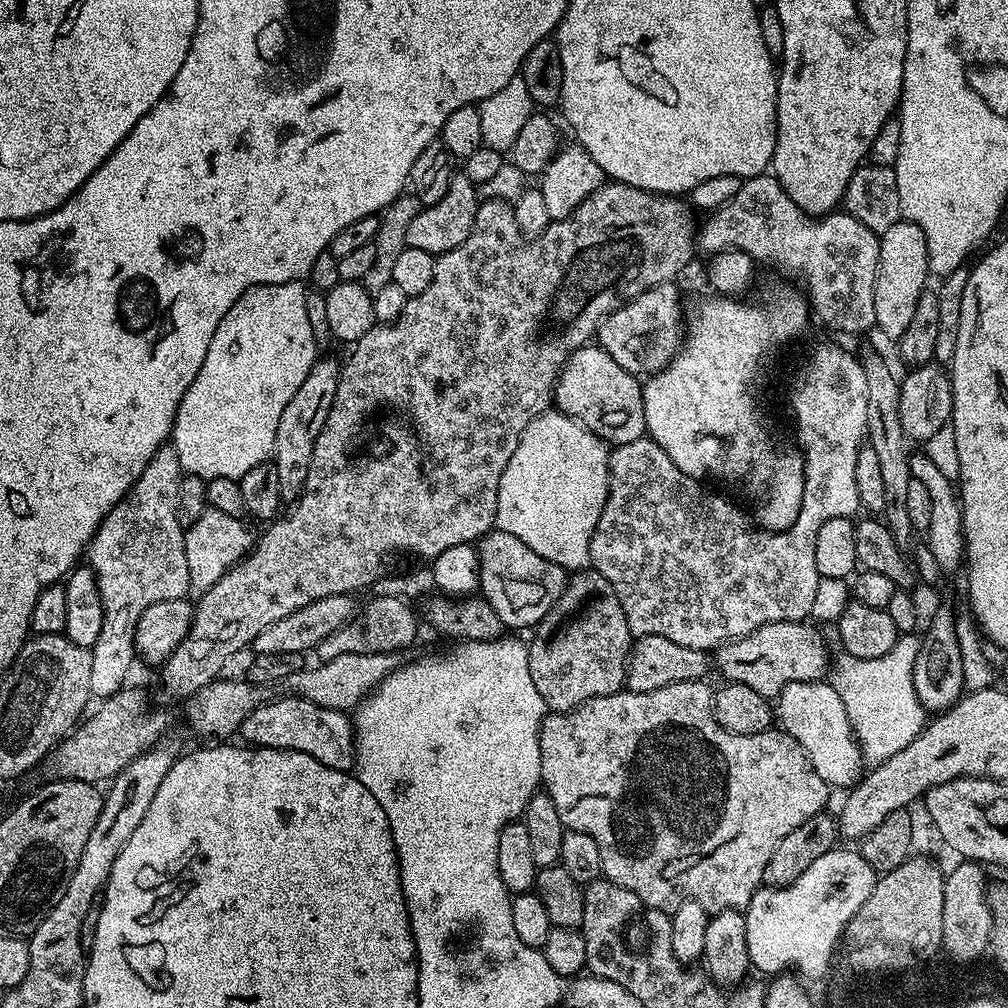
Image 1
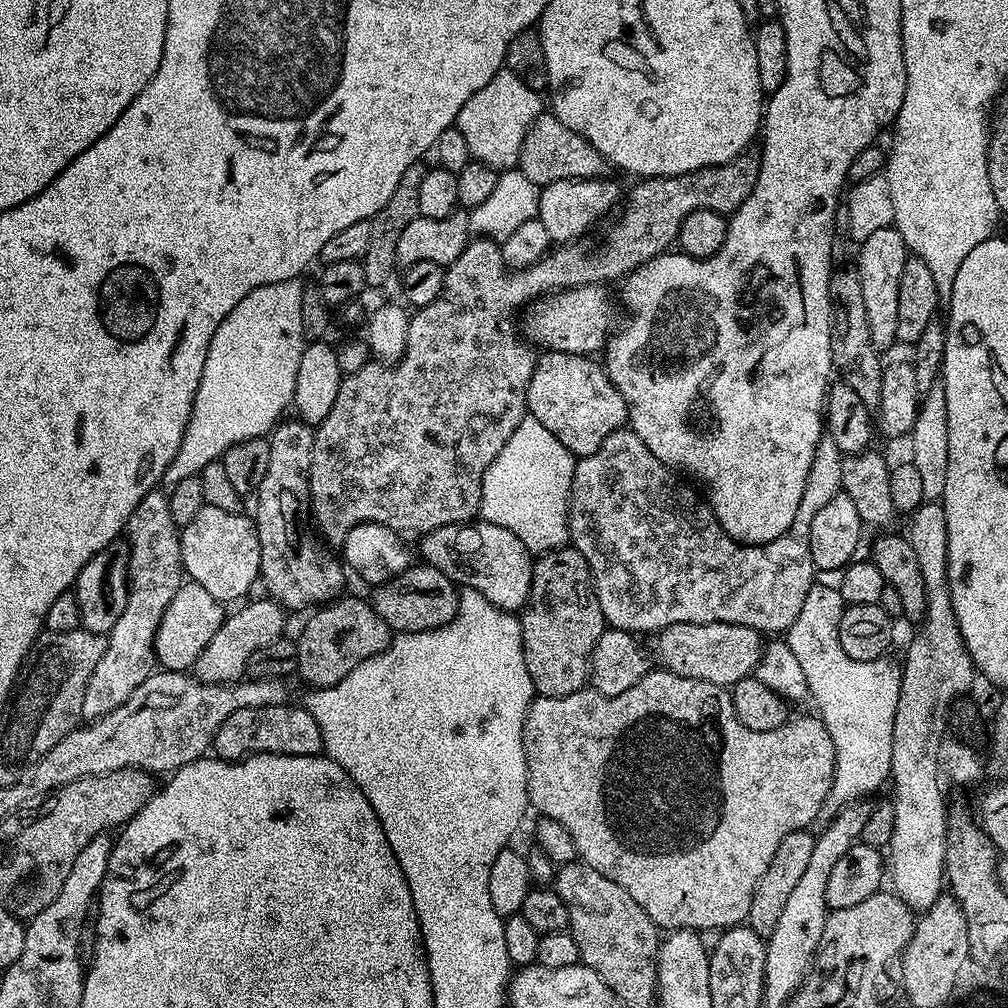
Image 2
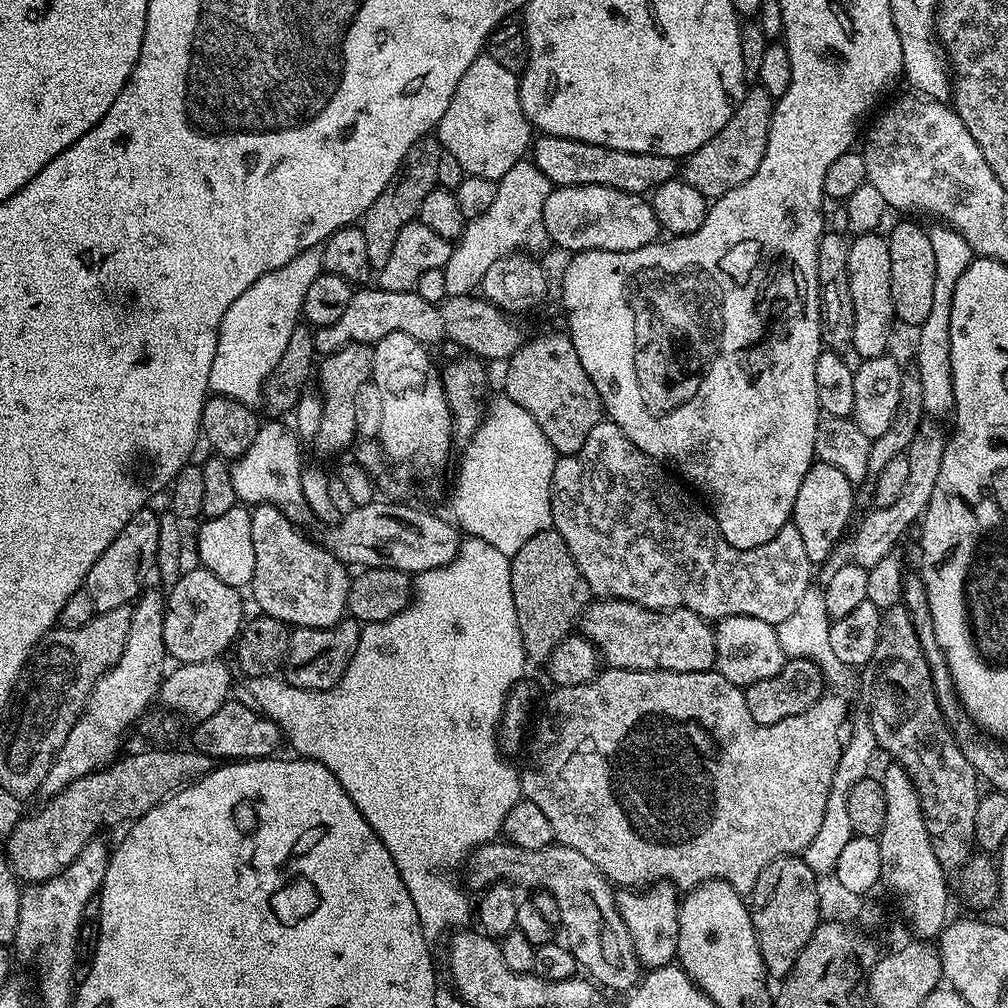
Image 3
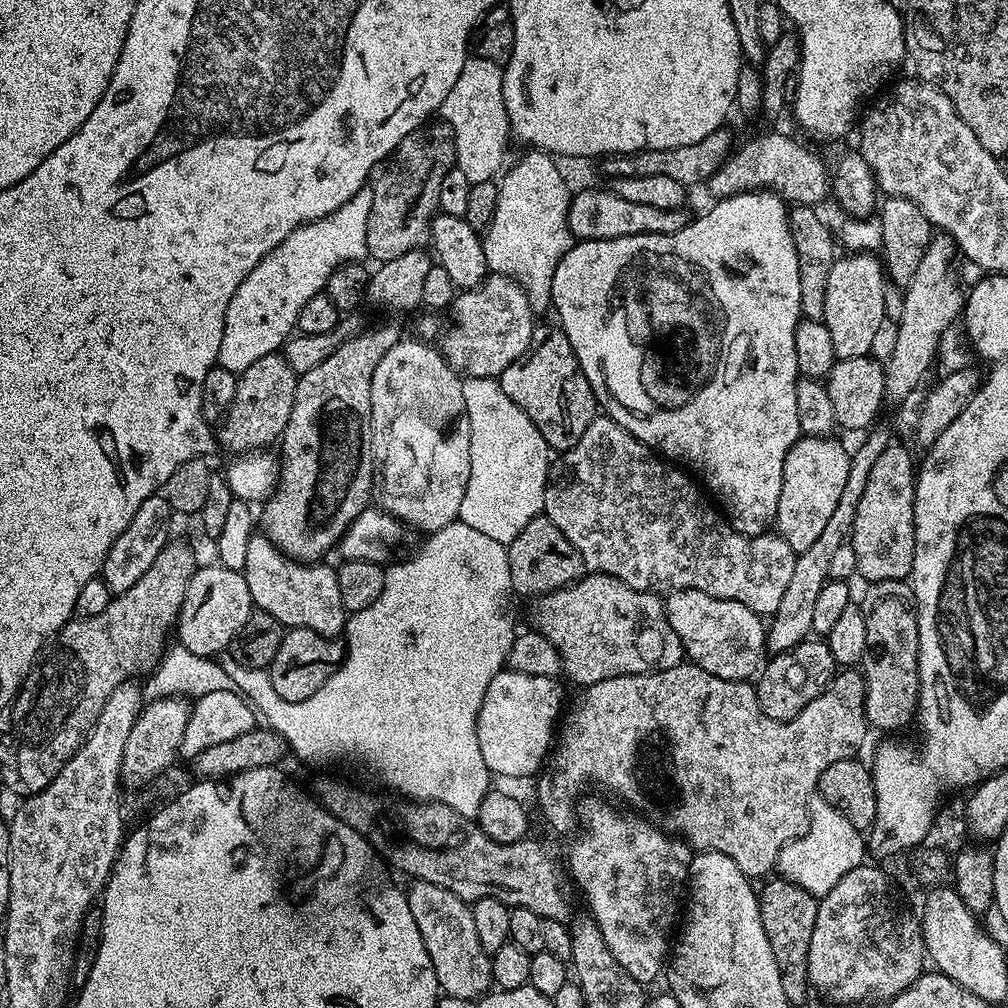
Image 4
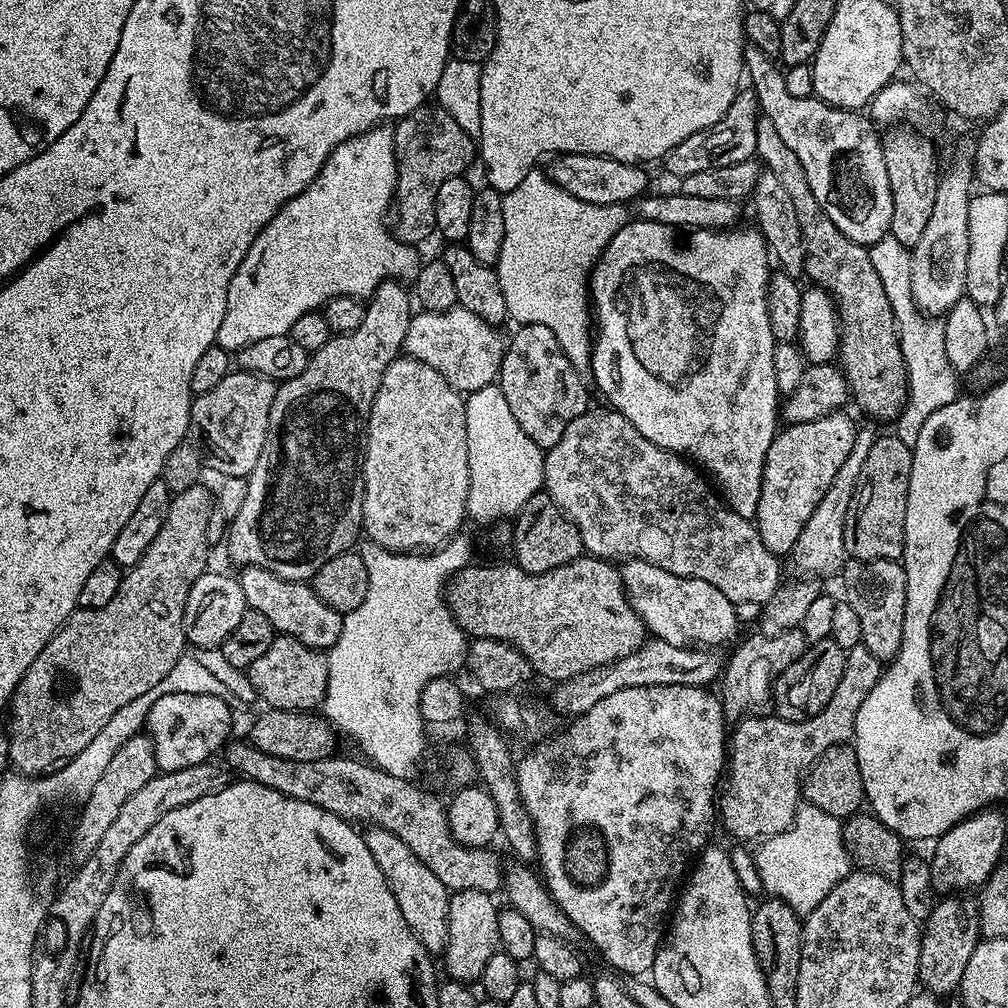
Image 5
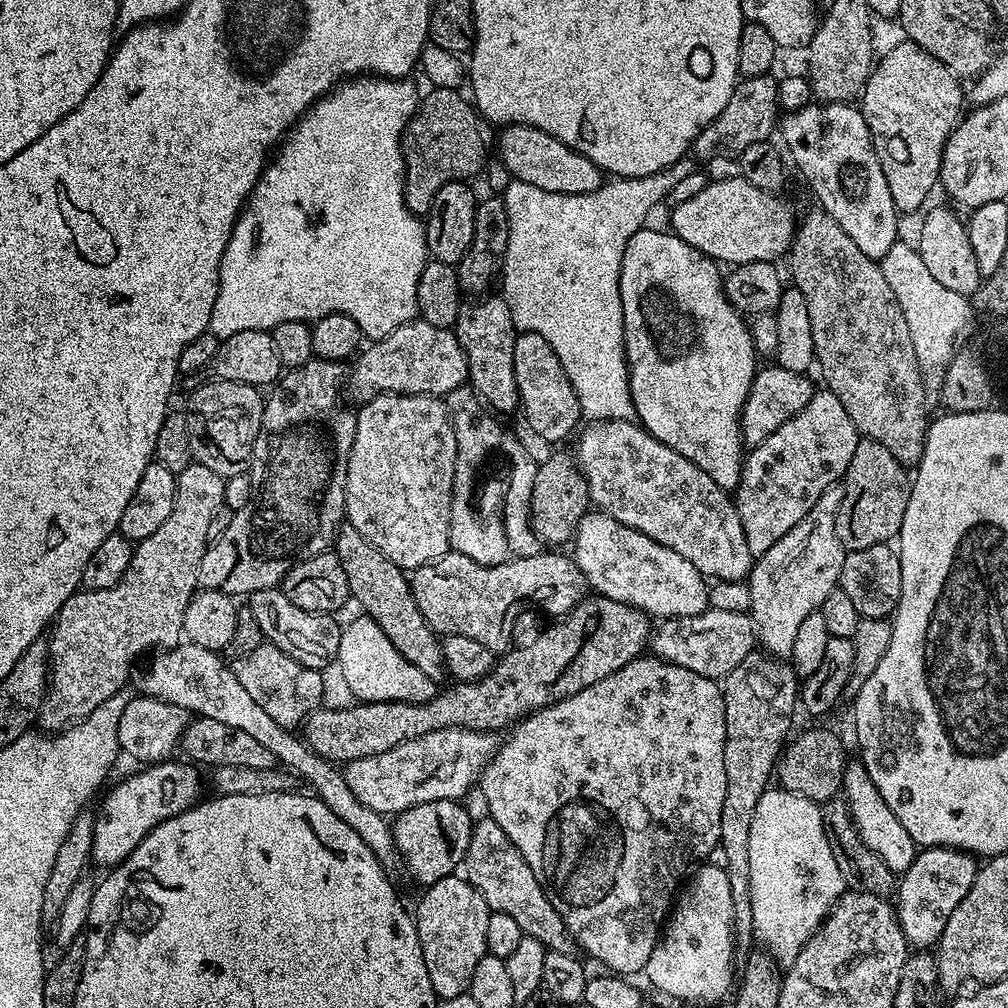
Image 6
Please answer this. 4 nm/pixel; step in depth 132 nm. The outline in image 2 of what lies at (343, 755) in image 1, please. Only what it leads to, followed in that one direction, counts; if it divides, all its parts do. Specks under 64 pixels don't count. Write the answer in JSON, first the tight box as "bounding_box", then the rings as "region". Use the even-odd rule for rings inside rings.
{"bounding_box":[212,703,324,760],"region":[[[295,703],[279,704],[278,706],[262,706],[261,708],[239,708],[218,726],[218,734],[214,738],[212,748],[215,755],[222,760],[244,760],[248,756],[258,754],[290,754],[291,756],[319,756],[324,752],[322,730],[318,730],[318,722],[302,706]]]}

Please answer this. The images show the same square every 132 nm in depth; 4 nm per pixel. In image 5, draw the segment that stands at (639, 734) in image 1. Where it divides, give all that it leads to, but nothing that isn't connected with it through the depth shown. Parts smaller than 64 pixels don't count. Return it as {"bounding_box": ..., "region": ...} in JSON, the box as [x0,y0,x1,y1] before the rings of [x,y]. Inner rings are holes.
{"bounding_box":[718,644,882,841],"region":[[[859,644],[845,651],[846,666],[842,670],[842,678],[838,681],[838,687],[830,702],[818,714],[814,714],[805,720],[784,720],[775,714],[762,716],[745,715],[739,721],[740,725],[730,732],[730,755],[726,760],[726,788],[732,796],[721,795],[718,800],[718,820],[724,828],[736,840],[763,841],[769,836],[784,832],[796,818],[796,810],[802,803],[802,777],[808,769],[815,764],[816,759],[830,746],[847,744],[852,740],[854,722],[862,702],[866,702],[866,694],[874,690],[874,686],[880,681],[882,662],[866,650],[864,644]]]}

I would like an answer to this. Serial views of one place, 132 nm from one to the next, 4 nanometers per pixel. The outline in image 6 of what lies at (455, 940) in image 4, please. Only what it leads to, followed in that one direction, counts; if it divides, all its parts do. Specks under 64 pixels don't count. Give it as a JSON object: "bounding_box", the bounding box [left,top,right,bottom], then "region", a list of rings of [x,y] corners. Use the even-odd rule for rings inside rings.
{"bounding_box":[144,642,401,874],"region":[[[181,642],[155,656],[158,656],[154,660],[156,665],[153,666],[144,688],[145,695],[158,697],[160,701],[182,706],[193,715],[217,719],[218,722],[253,735],[276,756],[285,769],[291,770],[316,787],[314,792],[319,800],[330,810],[334,810],[334,814],[338,814],[338,818],[342,818],[342,822],[346,822],[346,826],[350,826],[350,830],[354,830],[366,842],[366,846],[370,846],[374,858],[385,873],[392,874],[396,867],[401,867],[400,851],[396,849],[392,826],[386,816],[363,805],[351,793],[341,769],[333,761],[322,758],[301,737],[296,738],[293,731],[278,726],[278,722],[270,718],[270,714],[243,689],[231,667],[222,662],[223,657],[219,653],[191,642]]]}

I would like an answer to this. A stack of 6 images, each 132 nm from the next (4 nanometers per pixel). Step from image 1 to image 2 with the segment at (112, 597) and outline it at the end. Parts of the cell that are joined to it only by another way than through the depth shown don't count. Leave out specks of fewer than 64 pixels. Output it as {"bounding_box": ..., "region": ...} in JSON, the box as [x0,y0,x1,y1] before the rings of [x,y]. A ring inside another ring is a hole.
{"bounding_box":[80,490,186,722],"region":[[[154,490],[138,502],[128,519],[126,543],[129,583],[126,610],[122,610],[122,618],[114,622],[114,630],[108,632],[108,648],[102,658],[98,658],[98,666],[94,666],[94,674],[90,674],[90,682],[86,682],[86,690],[80,697],[80,714],[88,722],[101,720],[110,710],[118,710],[118,706],[152,676],[157,667],[154,638],[162,614],[166,614],[166,606],[170,606],[174,594],[178,594],[186,580],[180,553],[180,528],[170,514],[170,502],[163,491]]]}

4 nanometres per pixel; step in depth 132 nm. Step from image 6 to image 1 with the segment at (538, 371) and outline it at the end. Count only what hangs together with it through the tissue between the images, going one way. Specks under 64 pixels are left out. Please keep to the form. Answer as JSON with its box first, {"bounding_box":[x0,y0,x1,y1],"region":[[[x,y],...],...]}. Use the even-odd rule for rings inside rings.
{"bounding_box":[554,342,648,446],"region":[[[596,342],[585,344],[584,347],[572,353],[572,357],[566,361],[564,369],[560,371],[560,376],[556,379],[554,404],[562,414],[578,421],[583,428],[590,430],[612,446],[645,439],[648,430],[641,381],[631,372],[622,370],[622,366],[618,366],[618,362],[614,362],[614,358],[610,358],[610,354],[606,354],[606,350]]]}

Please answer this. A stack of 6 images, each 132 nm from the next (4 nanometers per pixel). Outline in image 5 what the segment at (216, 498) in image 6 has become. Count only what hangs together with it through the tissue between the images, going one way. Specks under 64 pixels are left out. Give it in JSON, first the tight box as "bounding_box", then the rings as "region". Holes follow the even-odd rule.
{"bounding_box":[6,483,214,776],"region":[[[198,483],[190,486],[190,490],[182,490],[173,495],[170,510],[166,514],[166,522],[162,522],[162,530],[158,530],[158,538],[154,538],[154,542],[150,542],[146,554],[142,554],[142,558],[137,564],[123,573],[118,586],[118,594],[114,594],[113,600],[106,602],[106,606],[101,608],[77,608],[76,611],[71,612],[68,615],[68,621],[52,635],[50,642],[46,642],[42,654],[38,654],[38,658],[34,658],[34,662],[30,662],[30,670],[26,670],[26,674],[18,682],[16,692],[11,698],[10,711],[7,713],[7,715],[9,714],[8,725],[6,725],[6,731],[10,738],[10,764],[21,776],[45,775],[59,768],[61,764],[73,760],[78,754],[82,754],[82,750],[86,750],[86,746],[90,746],[90,742],[98,734],[98,730],[102,730],[102,726],[106,726],[106,722],[110,722],[110,717],[117,710],[122,710],[122,706],[126,706],[126,702],[134,702],[134,698],[139,698],[141,694],[156,692],[162,678],[166,678],[166,674],[170,674],[170,670],[174,670],[174,662],[178,662],[178,658],[185,655],[184,611],[186,610],[186,598],[190,594],[190,586],[194,586],[196,579],[209,567],[210,546],[206,542],[206,526],[210,523],[210,514],[214,510],[214,496],[211,491],[208,493],[204,487],[203,483]]]}

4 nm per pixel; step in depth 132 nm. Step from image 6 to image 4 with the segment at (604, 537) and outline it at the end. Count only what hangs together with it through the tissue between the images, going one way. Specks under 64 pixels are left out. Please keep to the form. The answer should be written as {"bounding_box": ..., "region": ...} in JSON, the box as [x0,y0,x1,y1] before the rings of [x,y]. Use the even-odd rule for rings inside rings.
{"bounding_box":[664,590,766,681],"region":[[[682,590],[667,593],[664,612],[670,626],[674,626],[674,634],[684,643],[687,659],[706,670],[706,674],[743,681],[757,675],[766,656],[766,624],[750,606],[714,598],[702,590]]]}

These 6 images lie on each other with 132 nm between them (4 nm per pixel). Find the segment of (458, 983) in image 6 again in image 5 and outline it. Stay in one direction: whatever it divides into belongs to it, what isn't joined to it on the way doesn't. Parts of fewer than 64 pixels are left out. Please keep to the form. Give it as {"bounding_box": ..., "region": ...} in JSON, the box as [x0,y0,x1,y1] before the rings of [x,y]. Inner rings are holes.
{"bounding_box":[442,890,498,981],"region":[[[478,890],[451,893],[448,902],[448,941],[442,959],[453,981],[479,981],[482,970],[486,970],[486,962],[490,962],[498,950],[498,904],[492,899],[489,893]]]}

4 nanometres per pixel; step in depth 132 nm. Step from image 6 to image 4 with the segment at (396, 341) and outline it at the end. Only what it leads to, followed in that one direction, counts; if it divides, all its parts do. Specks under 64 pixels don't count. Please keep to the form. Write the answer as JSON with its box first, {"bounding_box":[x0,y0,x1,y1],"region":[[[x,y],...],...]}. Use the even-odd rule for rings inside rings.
{"bounding_box":[438,274,534,378],"region":[[[489,274],[476,288],[457,291],[451,312],[452,325],[443,329],[438,351],[450,367],[465,377],[498,378],[530,346],[534,313],[522,286],[508,276]]]}

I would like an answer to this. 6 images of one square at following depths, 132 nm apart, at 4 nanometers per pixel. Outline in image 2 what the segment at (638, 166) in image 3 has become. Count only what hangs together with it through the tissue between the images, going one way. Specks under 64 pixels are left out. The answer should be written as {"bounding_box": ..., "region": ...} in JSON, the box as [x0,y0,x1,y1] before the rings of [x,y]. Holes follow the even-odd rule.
{"bounding_box":[517,112,610,187],"region":[[[553,112],[539,114],[526,132],[517,167],[530,182],[540,187],[556,181],[601,179],[610,168],[605,157],[590,142],[586,142],[586,138],[582,138],[577,131],[570,130]]]}

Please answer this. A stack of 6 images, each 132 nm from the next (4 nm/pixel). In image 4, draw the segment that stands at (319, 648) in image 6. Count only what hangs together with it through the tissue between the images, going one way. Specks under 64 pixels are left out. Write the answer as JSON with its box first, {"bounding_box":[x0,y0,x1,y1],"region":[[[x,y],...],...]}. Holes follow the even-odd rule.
{"bounding_box":[244,534,346,637],"region":[[[253,534],[250,542],[246,542],[246,566],[244,577],[246,586],[250,586],[250,598],[259,611],[270,614],[285,629],[305,628],[314,630],[323,636],[339,637],[344,631],[346,613],[342,606],[342,593],[338,591],[336,568],[327,568],[324,562],[301,562],[291,560],[286,553],[280,552],[263,534]]]}

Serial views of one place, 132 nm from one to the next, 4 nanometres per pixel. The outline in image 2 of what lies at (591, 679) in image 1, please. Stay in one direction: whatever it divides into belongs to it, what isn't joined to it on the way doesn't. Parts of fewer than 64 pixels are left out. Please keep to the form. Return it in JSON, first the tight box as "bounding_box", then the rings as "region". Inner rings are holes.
{"bounding_box":[518,548,606,698],"region":[[[555,548],[535,557],[528,603],[518,619],[533,689],[550,698],[581,691],[589,683],[592,651],[606,625],[588,563],[577,548]]]}

